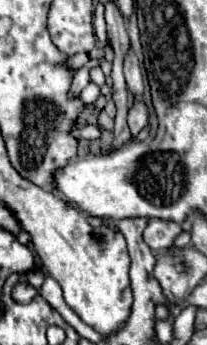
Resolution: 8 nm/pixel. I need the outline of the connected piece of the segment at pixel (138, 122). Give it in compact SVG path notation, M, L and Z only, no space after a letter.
M134 100L130 112L128 112L128 124L132 130L132 138L136 138L136 134L148 124L148 108L142 100Z

